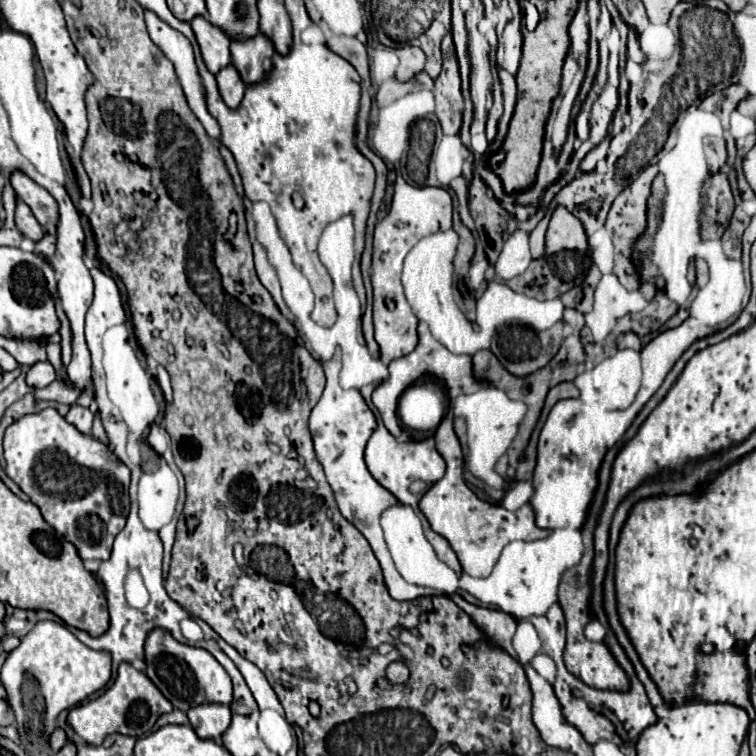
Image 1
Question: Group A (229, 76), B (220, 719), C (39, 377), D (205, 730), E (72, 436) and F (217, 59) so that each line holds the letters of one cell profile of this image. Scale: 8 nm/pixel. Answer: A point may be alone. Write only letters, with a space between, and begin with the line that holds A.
A
B D
C
E
F

